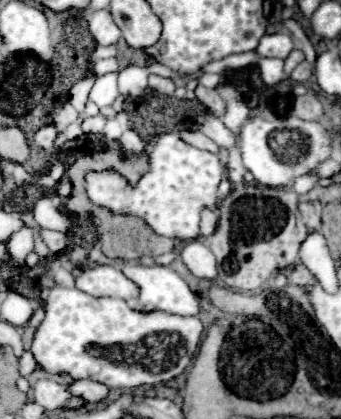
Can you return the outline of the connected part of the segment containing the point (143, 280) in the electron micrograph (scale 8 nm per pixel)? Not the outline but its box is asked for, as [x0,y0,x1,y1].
[118,262,200,316]

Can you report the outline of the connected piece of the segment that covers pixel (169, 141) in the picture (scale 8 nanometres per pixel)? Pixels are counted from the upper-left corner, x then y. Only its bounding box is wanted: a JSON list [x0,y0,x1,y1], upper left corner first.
[86,132,222,240]

